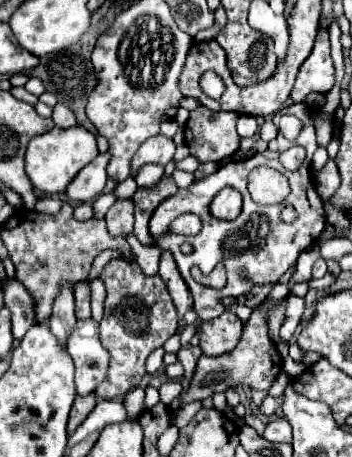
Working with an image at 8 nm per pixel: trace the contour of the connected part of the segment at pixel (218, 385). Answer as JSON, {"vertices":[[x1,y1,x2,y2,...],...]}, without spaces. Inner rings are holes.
{"vertices":[[265,299,258,309,252,311,250,319,244,323,242,337,240,337,238,345,234,347,234,351,230,351,226,355,218,355,218,357,206,357,206,355,200,357,196,373,190,381,190,389,186,393,182,393,182,405,190,403,190,401,204,401,204,399,212,397,214,393,220,393,220,391,226,391,226,389,238,387,238,385,248,385,248,387,260,389,260,391,270,389,272,381,282,371,282,357,276,351,276,343,268,335,268,313,278,303,279,301]]}

